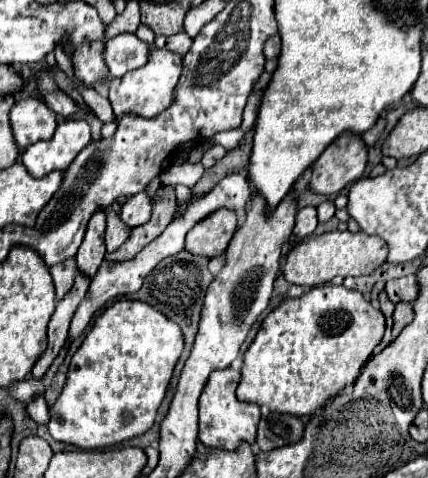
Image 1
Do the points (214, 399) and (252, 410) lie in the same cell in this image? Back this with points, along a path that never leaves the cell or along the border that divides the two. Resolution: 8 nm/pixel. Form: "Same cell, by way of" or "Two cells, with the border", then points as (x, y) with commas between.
Same cell, by way of (228, 414)

